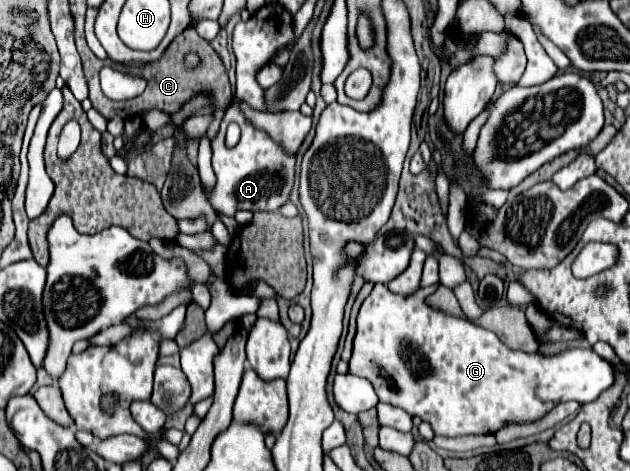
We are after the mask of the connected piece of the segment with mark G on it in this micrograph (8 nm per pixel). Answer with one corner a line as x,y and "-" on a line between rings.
376,283
358,313
358,331
354,337
350,373
370,379
382,403
402,407
410,415
422,417
422,421
432,425
436,435
458,437
496,433
504,423
528,423
542,417
546,413
546,403
592,403
598,399
598,395
614,385
614,367
592,349
574,347
552,357
512,351
502,345
492,331
470,323
468,319
430,307
426,297
432,295
434,289
436,287
432,285
410,297
396,297
396,293
390,293
386,285

